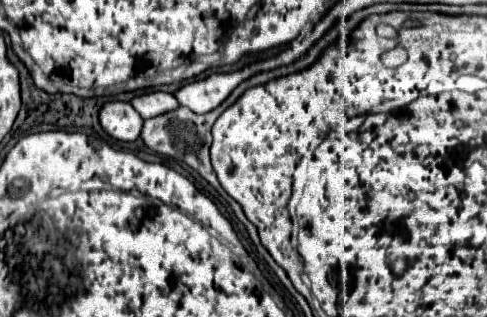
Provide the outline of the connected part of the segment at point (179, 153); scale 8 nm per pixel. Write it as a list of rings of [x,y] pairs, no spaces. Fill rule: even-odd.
[[[181,106],[173,112],[167,112],[163,116],[157,116],[157,118],[151,118],[151,120],[145,120],[143,124],[143,132],[141,132],[141,138],[143,142],[153,150],[153,152],[159,152],[163,156],[169,156],[169,158],[175,158],[179,162],[185,162],[187,166],[191,166],[193,170],[197,170],[221,196],[223,196],[223,188],[215,176],[215,170],[209,162],[209,146],[211,146],[211,128],[215,124],[215,120],[223,114],[223,106],[217,106],[215,110],[207,112],[207,114],[195,114],[191,112],[189,108]]]

